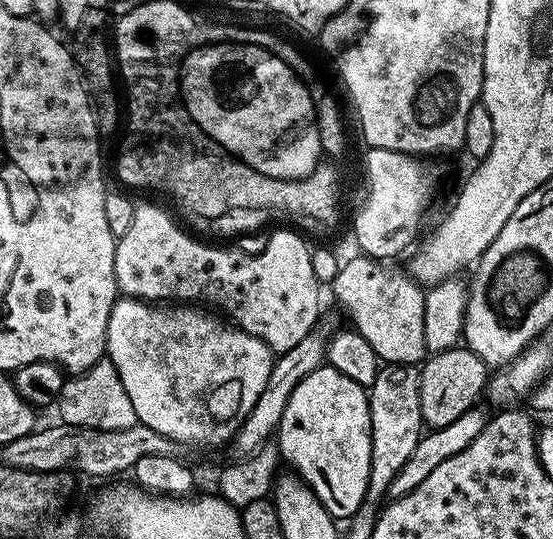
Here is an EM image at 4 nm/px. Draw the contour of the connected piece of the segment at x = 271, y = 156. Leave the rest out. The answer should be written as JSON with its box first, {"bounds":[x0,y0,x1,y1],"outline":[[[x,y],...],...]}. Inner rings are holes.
{"bounds":[181,43,321,179],"outline":[[[212,43],[205,47],[196,47],[181,63],[181,99],[188,113],[193,117],[193,121],[206,135],[212,135],[226,151],[230,151],[235,158],[242,159],[257,173],[274,179],[305,179],[320,166],[321,150],[318,129],[313,122],[315,103],[311,100],[311,95],[302,79],[289,69],[289,65],[285,65],[285,61],[281,61],[273,52],[267,51],[264,47],[254,47],[252,43]]]}

